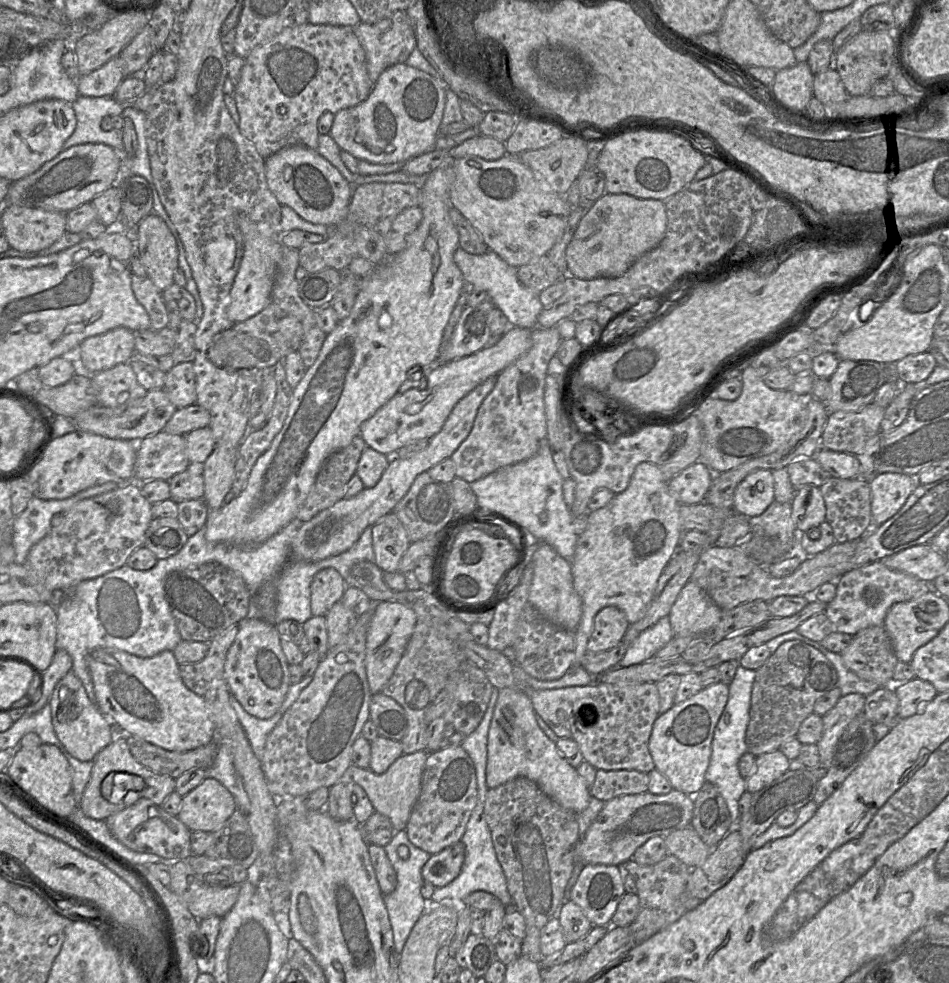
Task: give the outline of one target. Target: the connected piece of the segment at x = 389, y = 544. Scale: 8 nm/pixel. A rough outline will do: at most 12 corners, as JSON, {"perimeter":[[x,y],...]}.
{"perimeter":[[392,512],[372,526],[375,563],[397,572],[411,541]]}

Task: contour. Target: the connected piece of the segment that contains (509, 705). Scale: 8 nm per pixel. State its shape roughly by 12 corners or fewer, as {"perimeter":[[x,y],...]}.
{"perimeter":[[499,691],[486,784],[535,782],[576,814],[590,789],[538,726],[528,696]]}

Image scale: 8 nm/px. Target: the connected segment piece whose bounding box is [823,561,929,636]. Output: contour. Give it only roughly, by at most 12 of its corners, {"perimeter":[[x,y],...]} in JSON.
{"perimeter":[[881,561],[845,573],[823,613],[851,636],[929,591]]}

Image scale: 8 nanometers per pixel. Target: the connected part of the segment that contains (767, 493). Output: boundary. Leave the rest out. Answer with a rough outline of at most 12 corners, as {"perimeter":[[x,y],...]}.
{"perimeter":[[768,469],[736,487],[733,510],[752,518],[774,501]]}

